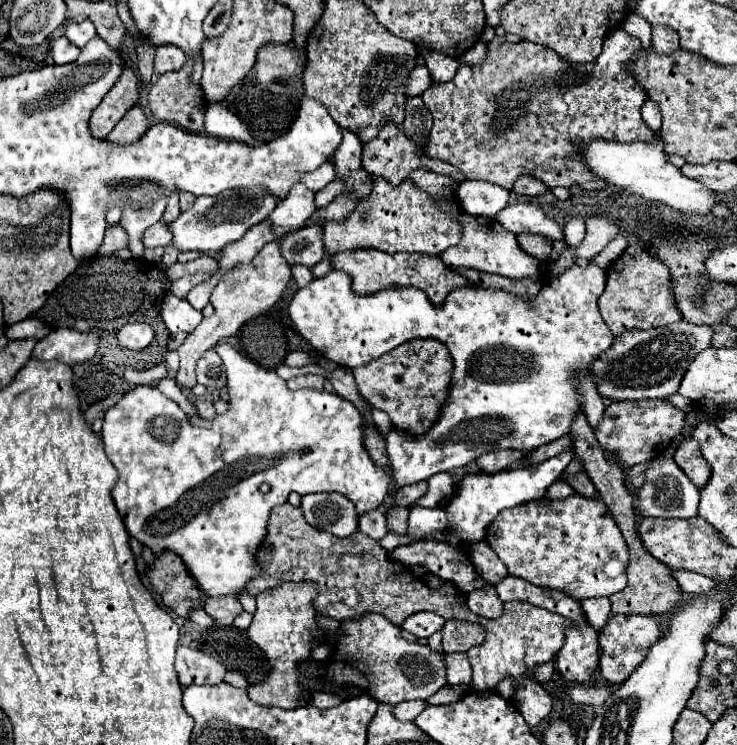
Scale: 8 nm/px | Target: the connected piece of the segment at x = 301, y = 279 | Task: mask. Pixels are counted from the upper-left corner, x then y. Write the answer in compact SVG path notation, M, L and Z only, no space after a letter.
M293 267L293 277L295 277L295 281L297 281L297 285L299 285L299 289L301 287L307 287L311 281L313 281L313 273L311 273L311 269L303 269L303 267Z

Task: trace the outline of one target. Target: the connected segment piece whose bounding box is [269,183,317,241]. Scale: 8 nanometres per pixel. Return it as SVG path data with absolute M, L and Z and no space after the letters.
M295 183L287 197L275 207L275 211L269 215L269 221L273 223L273 231L277 231L277 239L281 241L287 233L305 227L309 215L317 209L313 203L313 191L309 191L303 183Z

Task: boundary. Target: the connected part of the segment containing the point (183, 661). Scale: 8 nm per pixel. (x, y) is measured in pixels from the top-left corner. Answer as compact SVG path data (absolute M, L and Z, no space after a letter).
M177 647L175 669L179 683L187 685L217 685L223 681L227 669L215 661L213 657L205 655L199 649L191 647Z

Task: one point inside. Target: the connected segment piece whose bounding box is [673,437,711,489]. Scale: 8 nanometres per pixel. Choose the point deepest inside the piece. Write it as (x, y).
(688, 457)

